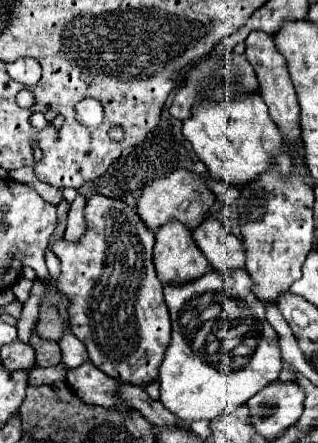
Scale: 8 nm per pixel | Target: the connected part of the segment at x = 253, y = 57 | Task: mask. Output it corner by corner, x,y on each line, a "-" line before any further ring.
251,32
245,40
245,56
249,60
249,64
255,68
255,74
257,74
257,80
261,84
261,96
263,96
263,102
269,106
269,114
271,118
279,124
279,128
291,138
293,146
291,150
295,150
295,142
297,138
301,136
299,132
299,106
297,106
297,96
295,96
295,90
293,90
293,84
289,80
289,72
287,72
287,66
285,66
285,60
283,56
279,54
279,50
275,48
275,42
269,34
265,32

